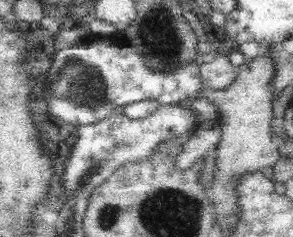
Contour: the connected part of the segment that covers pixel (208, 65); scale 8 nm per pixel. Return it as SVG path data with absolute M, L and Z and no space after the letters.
M217 54L213 58L199 60L200 76L203 87L211 90L223 90L235 82L240 68L232 65L229 57Z

